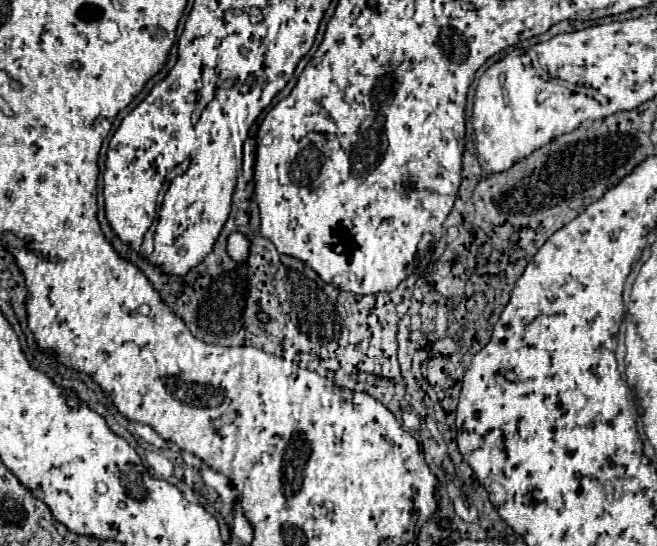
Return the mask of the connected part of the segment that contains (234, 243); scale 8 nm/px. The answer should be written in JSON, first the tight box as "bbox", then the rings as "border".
{"bbox":[228,231,250,263],"border":[[[236,231],[228,237],[228,255],[238,263],[245,263],[248,258],[249,245],[250,242]]]}

